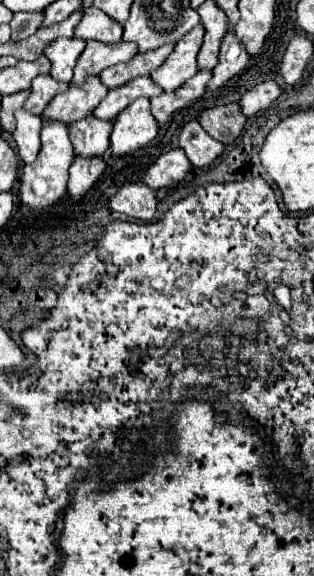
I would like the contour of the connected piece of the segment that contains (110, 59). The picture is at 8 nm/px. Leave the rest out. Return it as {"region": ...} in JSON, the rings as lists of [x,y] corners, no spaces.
{"region":[[[87,42],[87,48],[79,56],[79,62],[75,66],[73,84],[83,84],[89,76],[99,76],[105,68],[125,64],[135,54],[137,54],[135,46],[127,46],[127,42],[121,42],[119,46],[103,46],[101,42]]]}

